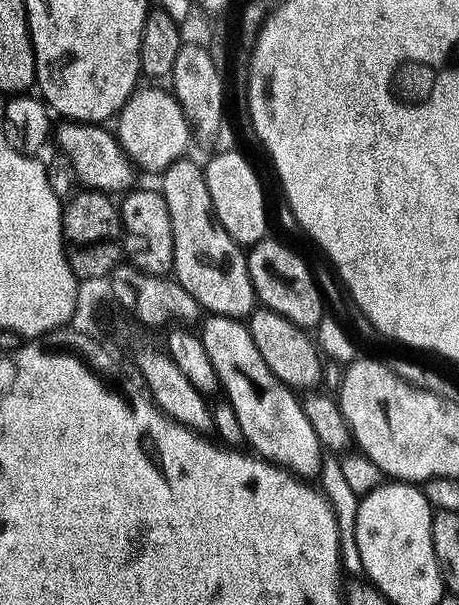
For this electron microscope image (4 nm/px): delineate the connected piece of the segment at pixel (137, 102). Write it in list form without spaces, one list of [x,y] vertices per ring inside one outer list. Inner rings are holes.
[[[147,85],[136,90],[117,116],[117,138],[132,163],[140,172],[148,171],[155,177],[162,176],[177,161],[188,158],[187,151],[193,144],[191,123],[170,90],[158,91],[158,86]]]

